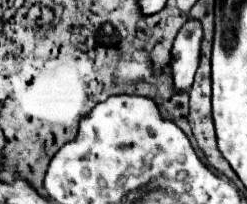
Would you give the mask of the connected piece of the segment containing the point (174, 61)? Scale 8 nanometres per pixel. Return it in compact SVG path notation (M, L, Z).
M187 21L175 37L171 49L171 77L173 77L175 93L183 93L191 89L193 75L199 65L201 35L203 31L199 21Z

